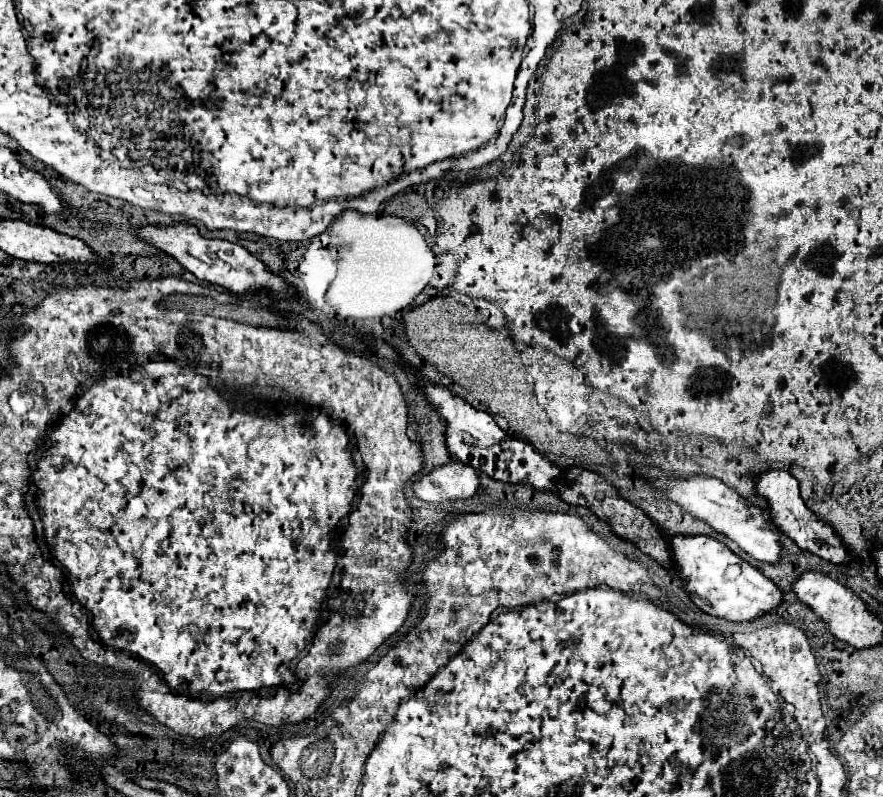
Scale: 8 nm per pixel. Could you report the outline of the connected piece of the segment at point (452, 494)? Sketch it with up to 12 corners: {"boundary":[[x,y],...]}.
{"boundary":[[455,461],[411,483],[429,503],[471,499],[479,475]]}

